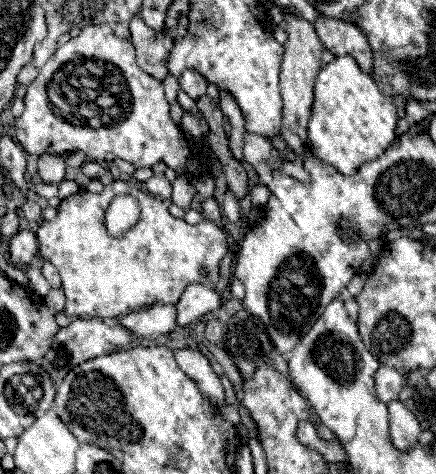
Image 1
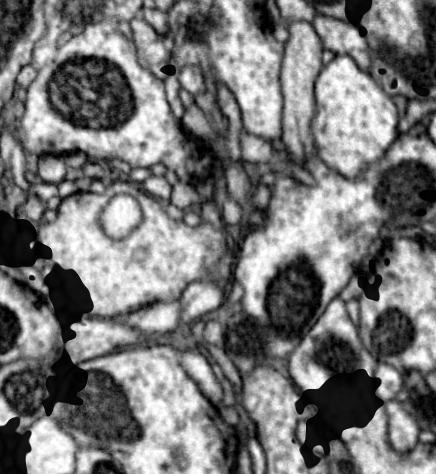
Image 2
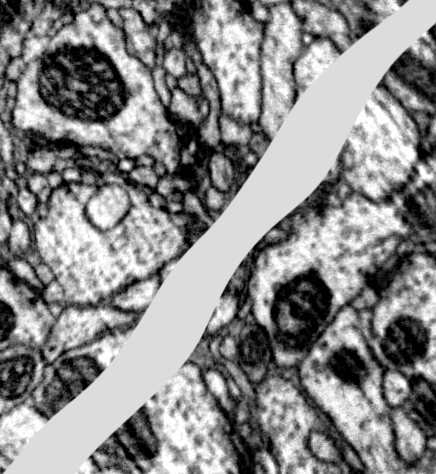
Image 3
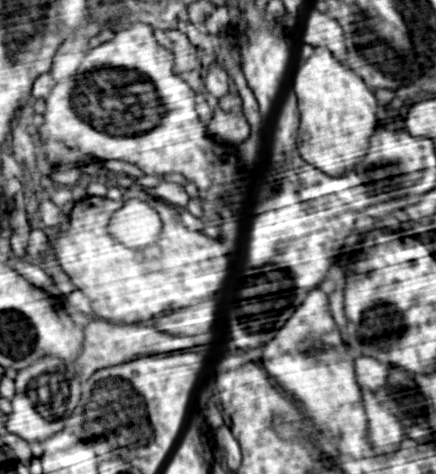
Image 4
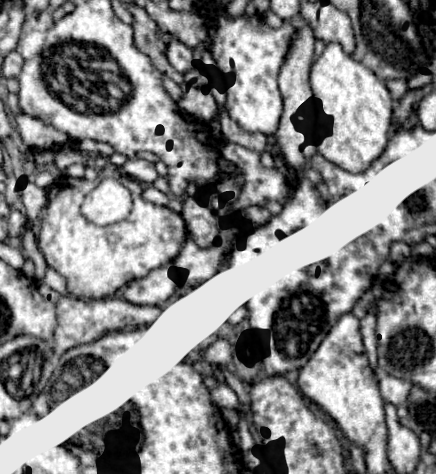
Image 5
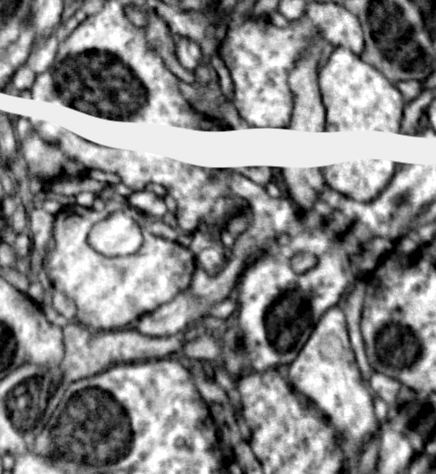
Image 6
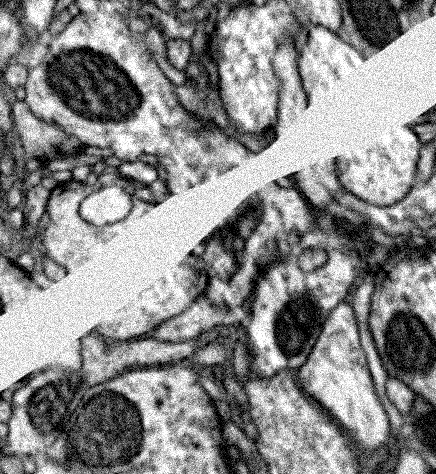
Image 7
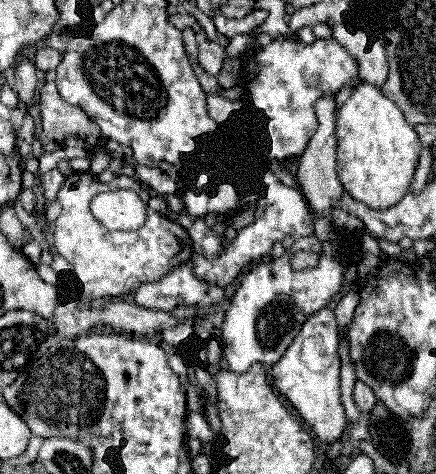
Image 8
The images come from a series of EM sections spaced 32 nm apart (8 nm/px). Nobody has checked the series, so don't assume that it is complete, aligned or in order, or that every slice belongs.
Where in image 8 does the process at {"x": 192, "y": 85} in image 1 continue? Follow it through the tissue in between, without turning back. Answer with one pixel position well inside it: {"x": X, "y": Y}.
{"x": 212, "y": 56}

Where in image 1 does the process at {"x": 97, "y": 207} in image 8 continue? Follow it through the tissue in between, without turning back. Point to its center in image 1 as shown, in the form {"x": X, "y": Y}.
{"x": 124, "y": 213}

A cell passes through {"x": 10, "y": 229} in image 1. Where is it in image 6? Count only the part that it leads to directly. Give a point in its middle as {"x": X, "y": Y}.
{"x": 6, "y": 257}

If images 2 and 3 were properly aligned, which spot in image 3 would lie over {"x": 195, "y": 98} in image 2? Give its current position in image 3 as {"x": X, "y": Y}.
{"x": 180, "y": 84}

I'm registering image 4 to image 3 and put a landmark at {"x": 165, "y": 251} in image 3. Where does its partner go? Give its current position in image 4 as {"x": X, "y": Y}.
{"x": 214, "y": 279}

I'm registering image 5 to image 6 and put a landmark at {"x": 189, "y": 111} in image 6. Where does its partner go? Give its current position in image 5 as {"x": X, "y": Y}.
{"x": 177, "y": 110}

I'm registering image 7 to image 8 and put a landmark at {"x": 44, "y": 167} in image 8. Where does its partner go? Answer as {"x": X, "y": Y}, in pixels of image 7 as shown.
{"x": 29, "y": 185}

